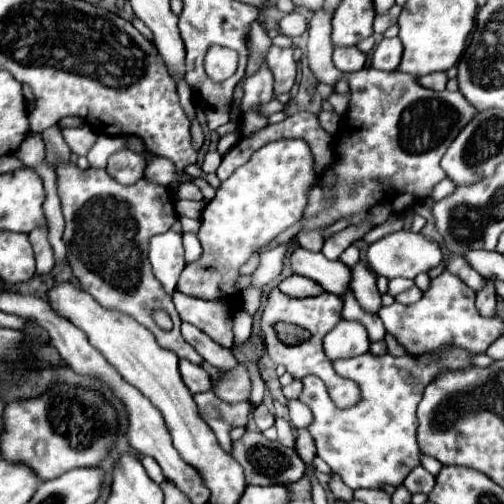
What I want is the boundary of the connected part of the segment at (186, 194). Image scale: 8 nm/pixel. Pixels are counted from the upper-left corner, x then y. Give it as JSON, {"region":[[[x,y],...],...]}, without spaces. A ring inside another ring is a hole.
{"region":[[[183,183],[183,185],[179,185],[179,189],[177,189],[177,197],[179,197],[179,199],[203,201],[203,193],[201,193],[199,187],[193,185],[193,183]]]}

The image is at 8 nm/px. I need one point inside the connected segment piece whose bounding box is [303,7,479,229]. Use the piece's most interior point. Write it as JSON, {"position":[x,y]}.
{"position":[393,138]}

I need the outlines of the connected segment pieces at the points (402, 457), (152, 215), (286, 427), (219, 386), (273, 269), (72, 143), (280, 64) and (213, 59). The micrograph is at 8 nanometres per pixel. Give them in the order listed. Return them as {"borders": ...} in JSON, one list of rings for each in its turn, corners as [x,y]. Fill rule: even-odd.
{"borders":[[[[441,345],[433,351],[429,351],[427,355],[431,357],[429,363],[421,363],[419,355],[393,357],[389,353],[373,355],[371,351],[357,355],[357,357],[333,361],[333,367],[341,377],[349,377],[361,387],[361,403],[351,407],[351,409],[333,407],[333,401],[327,393],[327,387],[325,387],[325,383],[321,383],[319,377],[307,375],[305,379],[301,379],[305,389],[303,389],[299,399],[305,405],[309,405],[313,415],[315,415],[315,423],[309,427],[309,433],[315,441],[317,455],[333,469],[333,473],[337,473],[343,479],[343,483],[347,487],[351,487],[351,489],[381,489],[383,485],[399,487],[403,483],[403,479],[407,477],[407,473],[411,473],[415,467],[421,465],[421,449],[415,441],[415,429],[417,429],[415,409],[417,409],[417,403],[419,403],[419,397],[423,395],[425,387],[433,379],[437,379],[441,373],[471,369],[473,357],[475,357],[475,353],[461,349],[457,345]]],[[[61,161],[57,163],[57,193],[61,199],[61,207],[63,207],[63,217],[65,217],[65,231],[63,231],[63,241],[67,245],[67,257],[69,257],[69,267],[73,269],[75,279],[79,281],[81,289],[85,293],[89,293],[97,303],[101,303],[105,309],[111,311],[119,311],[125,315],[131,315],[135,321],[139,321],[141,325],[145,325],[147,329],[151,329],[151,333],[157,337],[157,343],[165,349],[171,349],[177,357],[187,359],[191,363],[201,363],[203,359],[197,355],[197,351],[183,341],[181,337],[181,319],[173,307],[171,295],[165,293],[163,285],[153,277],[151,273],[151,265],[149,265],[149,239],[153,235],[165,233],[169,231],[175,221],[177,221],[177,213],[175,213],[175,199],[171,199],[169,187],[153,183],[145,177],[141,177],[135,185],[123,185],[113,181],[113,177],[107,173],[107,169],[71,169],[71,165],[63,165]],[[151,309],[165,309],[171,319],[173,319],[173,329],[171,331],[161,331],[155,321],[151,319]]],[[[275,417],[274,425],[277,428],[279,443],[285,445],[285,447],[293,448],[295,443],[295,435],[289,422],[282,418]]],[[[237,365],[237,369],[233,369],[233,373],[225,373],[223,379],[213,381],[213,391],[223,401],[229,401],[229,403],[247,401],[249,391],[251,391],[251,383],[249,383],[249,375],[247,375],[245,367]]],[[[279,245],[277,249],[271,249],[267,253],[261,253],[259,257],[259,267],[251,275],[251,287],[263,287],[271,283],[275,277],[279,277],[281,267],[289,255],[291,245]]],[[[85,125],[77,129],[63,129],[63,137],[73,155],[87,155],[87,151],[97,139],[97,133],[89,125]]],[[[271,45],[267,51],[267,65],[275,77],[275,97],[281,93],[289,93],[295,83],[297,65],[293,61],[293,49],[283,49],[277,45]]],[[[213,45],[205,53],[205,65],[209,65],[209,77],[219,83],[235,73],[235,61],[237,61],[237,53],[225,47]]]]}

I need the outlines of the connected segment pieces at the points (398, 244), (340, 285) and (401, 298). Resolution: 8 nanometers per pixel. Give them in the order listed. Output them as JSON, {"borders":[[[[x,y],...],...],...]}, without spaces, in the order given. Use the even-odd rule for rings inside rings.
{"borders":[[[[397,231],[397,233],[389,233],[383,239],[375,241],[369,251],[367,251],[367,261],[371,271],[375,271],[377,275],[385,275],[387,279],[395,279],[395,277],[405,277],[405,279],[413,279],[419,273],[427,273],[433,267],[437,267],[443,259],[441,247],[437,241],[425,237],[423,233],[413,233],[413,231]]],[[[299,245],[289,255],[289,265],[297,275],[311,277],[317,281],[325,291],[341,295],[347,291],[351,281],[351,271],[347,265],[343,265],[339,259],[331,261],[323,253],[307,251]]],[[[411,287],[411,289],[403,291],[403,293],[399,293],[399,295],[395,297],[395,301],[403,303],[403,305],[411,305],[411,303],[419,301],[419,299],[421,299],[421,295],[423,295],[423,293],[421,293],[417,287]]]]}

